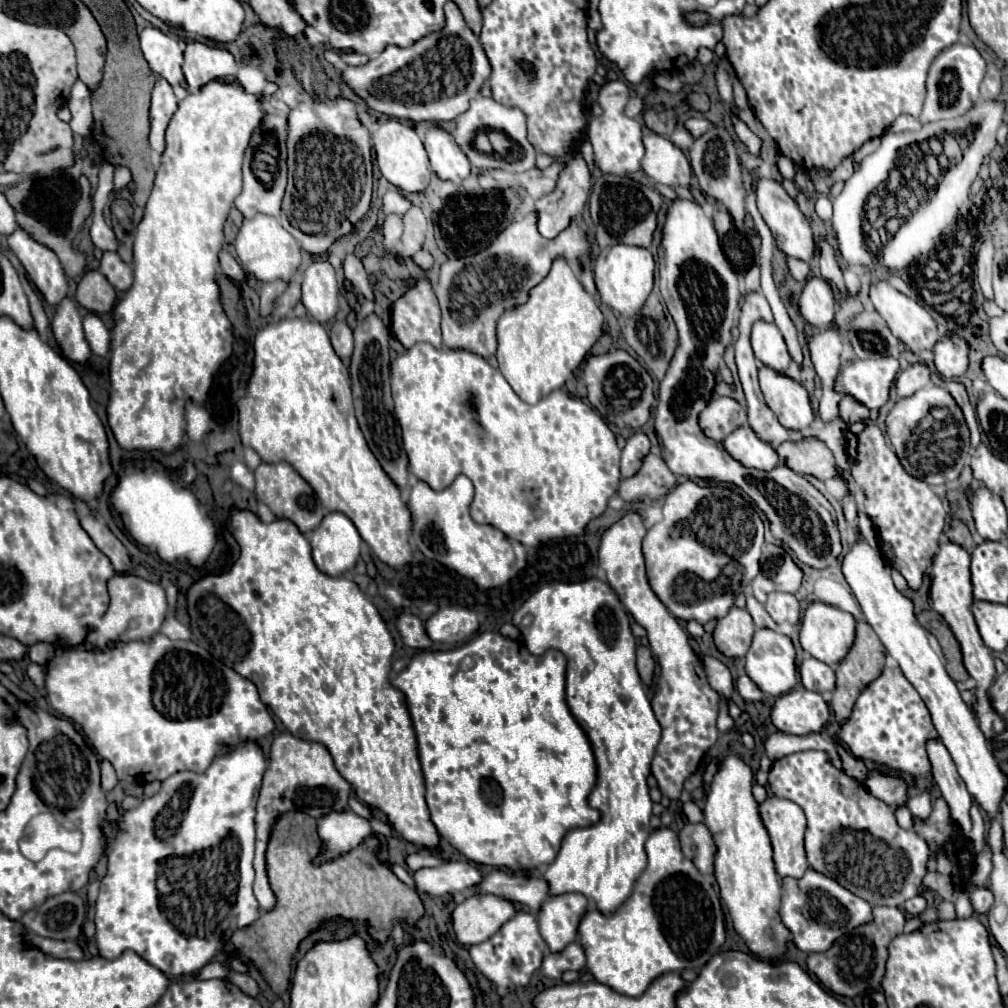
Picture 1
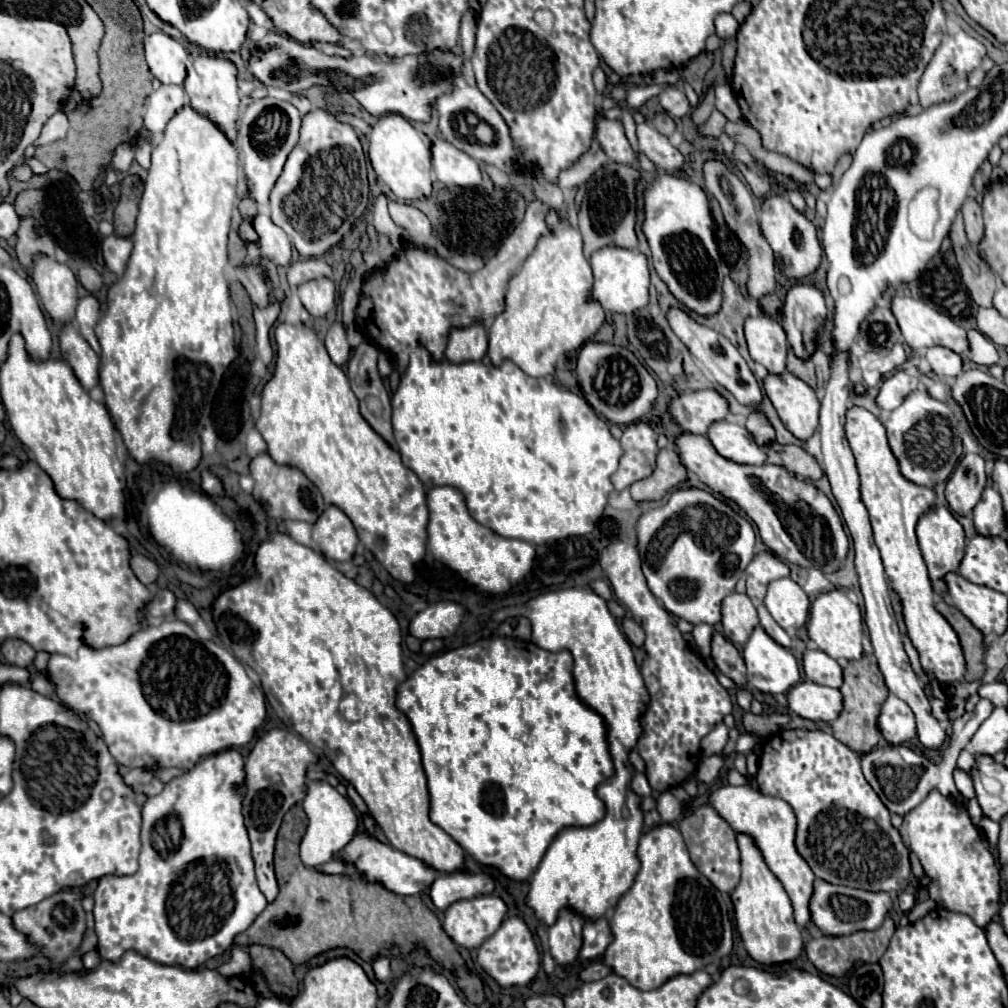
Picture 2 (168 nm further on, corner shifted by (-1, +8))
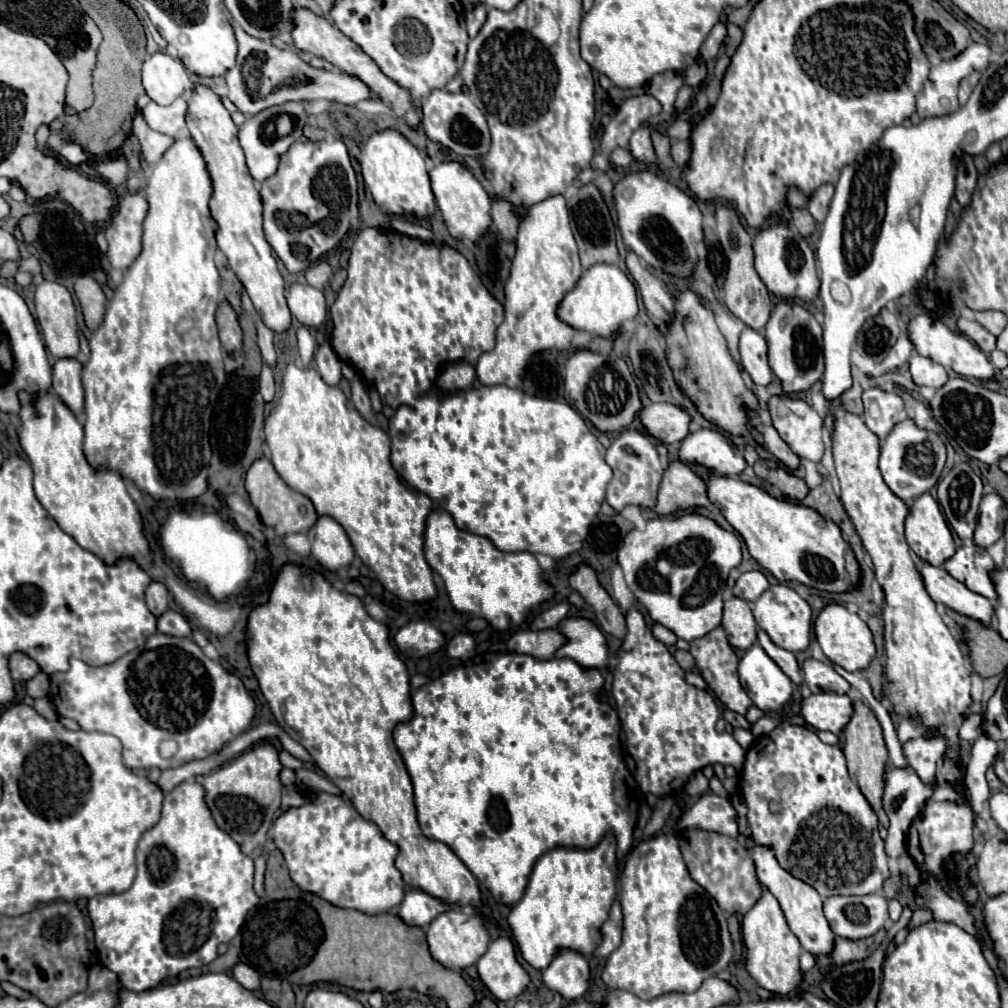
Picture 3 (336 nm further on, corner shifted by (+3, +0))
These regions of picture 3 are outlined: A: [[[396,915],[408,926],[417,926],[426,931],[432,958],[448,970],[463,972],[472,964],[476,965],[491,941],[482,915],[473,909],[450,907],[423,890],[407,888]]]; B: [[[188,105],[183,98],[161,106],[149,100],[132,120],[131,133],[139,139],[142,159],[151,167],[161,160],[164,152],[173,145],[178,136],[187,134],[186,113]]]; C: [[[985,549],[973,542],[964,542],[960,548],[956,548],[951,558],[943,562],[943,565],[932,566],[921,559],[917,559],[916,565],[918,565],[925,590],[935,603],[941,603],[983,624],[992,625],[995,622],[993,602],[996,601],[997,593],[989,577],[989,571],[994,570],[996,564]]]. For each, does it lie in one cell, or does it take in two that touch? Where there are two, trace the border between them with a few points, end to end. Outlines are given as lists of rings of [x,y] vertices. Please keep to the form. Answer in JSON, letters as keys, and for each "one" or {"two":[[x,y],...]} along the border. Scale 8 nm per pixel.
{"A":{"two":[[450,908],[440,913],[425,929]]},"B":{"two":[[139,111],[144,121],[153,130],[175,137]]},"C":{"two":[[941,565],[971,590],[980,593],[992,602]]}}

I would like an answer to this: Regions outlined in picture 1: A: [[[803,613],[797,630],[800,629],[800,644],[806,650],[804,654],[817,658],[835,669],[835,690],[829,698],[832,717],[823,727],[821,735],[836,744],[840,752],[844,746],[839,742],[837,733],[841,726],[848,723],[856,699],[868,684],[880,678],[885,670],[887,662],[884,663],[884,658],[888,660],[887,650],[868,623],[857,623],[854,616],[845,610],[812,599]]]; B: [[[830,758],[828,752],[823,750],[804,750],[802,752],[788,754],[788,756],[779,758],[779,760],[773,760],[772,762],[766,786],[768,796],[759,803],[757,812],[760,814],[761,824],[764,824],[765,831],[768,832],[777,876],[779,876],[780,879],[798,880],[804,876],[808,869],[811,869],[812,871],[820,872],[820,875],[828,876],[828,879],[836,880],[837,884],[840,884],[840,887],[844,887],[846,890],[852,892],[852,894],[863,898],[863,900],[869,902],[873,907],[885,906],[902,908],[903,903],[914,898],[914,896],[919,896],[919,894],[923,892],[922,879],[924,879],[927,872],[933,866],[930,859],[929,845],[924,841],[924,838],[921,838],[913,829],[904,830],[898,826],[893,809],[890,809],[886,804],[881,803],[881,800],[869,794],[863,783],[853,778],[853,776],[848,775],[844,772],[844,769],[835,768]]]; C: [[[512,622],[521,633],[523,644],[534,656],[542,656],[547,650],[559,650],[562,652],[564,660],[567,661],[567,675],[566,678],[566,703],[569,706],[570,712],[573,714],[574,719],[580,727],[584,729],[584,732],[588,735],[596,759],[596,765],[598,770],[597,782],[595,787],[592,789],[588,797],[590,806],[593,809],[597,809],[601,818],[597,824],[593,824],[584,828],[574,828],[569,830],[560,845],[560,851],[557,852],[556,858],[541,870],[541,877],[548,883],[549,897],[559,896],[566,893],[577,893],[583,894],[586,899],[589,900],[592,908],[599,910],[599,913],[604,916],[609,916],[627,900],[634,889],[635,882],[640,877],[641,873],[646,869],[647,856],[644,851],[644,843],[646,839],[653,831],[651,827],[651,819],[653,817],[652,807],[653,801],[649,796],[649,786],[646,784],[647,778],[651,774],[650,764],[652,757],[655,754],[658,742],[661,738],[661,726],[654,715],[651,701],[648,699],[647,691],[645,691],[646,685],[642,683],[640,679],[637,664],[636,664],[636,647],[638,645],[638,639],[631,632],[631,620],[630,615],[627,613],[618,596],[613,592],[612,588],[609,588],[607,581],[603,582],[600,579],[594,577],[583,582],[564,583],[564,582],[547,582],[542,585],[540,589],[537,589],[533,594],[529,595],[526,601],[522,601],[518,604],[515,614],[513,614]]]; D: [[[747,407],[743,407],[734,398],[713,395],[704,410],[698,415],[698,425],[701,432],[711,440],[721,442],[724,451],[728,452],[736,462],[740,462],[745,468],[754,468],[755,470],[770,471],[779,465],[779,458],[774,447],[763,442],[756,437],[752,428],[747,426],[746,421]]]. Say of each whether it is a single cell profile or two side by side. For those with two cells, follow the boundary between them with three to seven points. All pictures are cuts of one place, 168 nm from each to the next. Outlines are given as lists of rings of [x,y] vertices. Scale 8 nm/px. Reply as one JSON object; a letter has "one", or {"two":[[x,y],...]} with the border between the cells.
{"A":{"two":[[857,623],[853,643],[834,668]]},"B":{"two":[[768,794],[789,799],[803,812],[805,819],[803,844],[809,868]]},"C":"one","D":{"two":[[746,425],[736,427],[721,441]]}}

